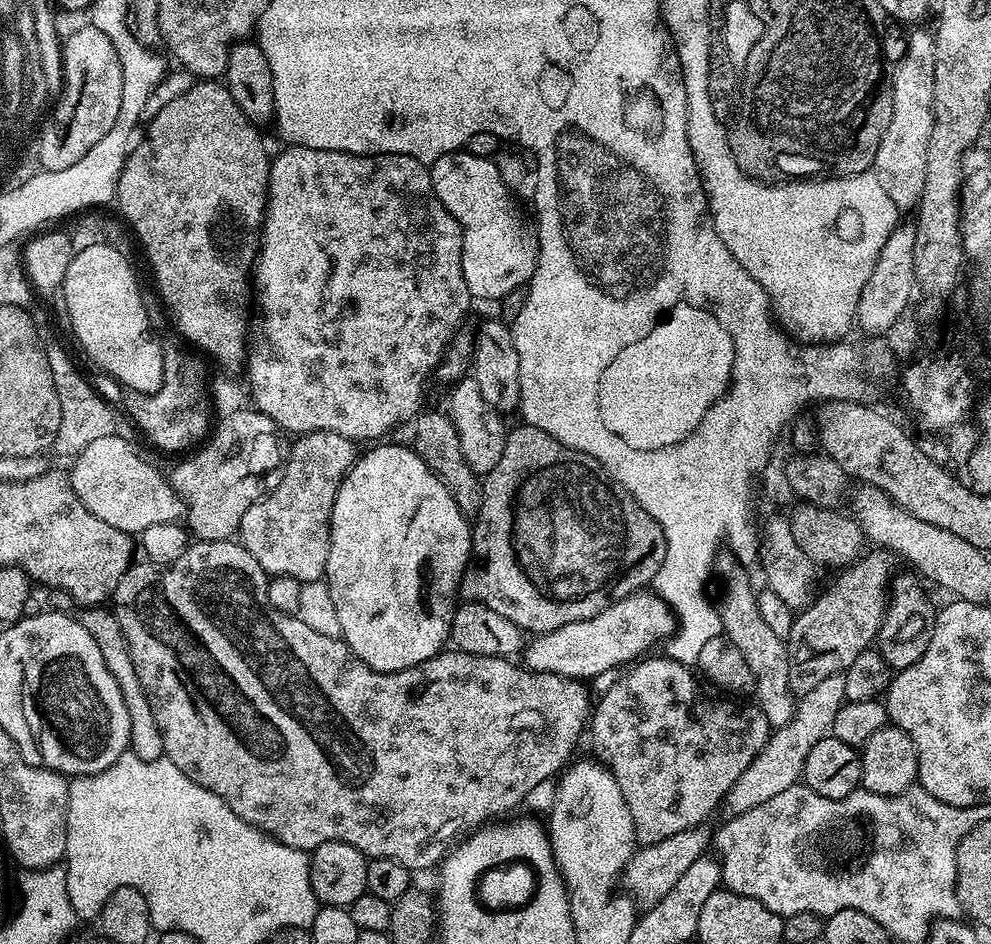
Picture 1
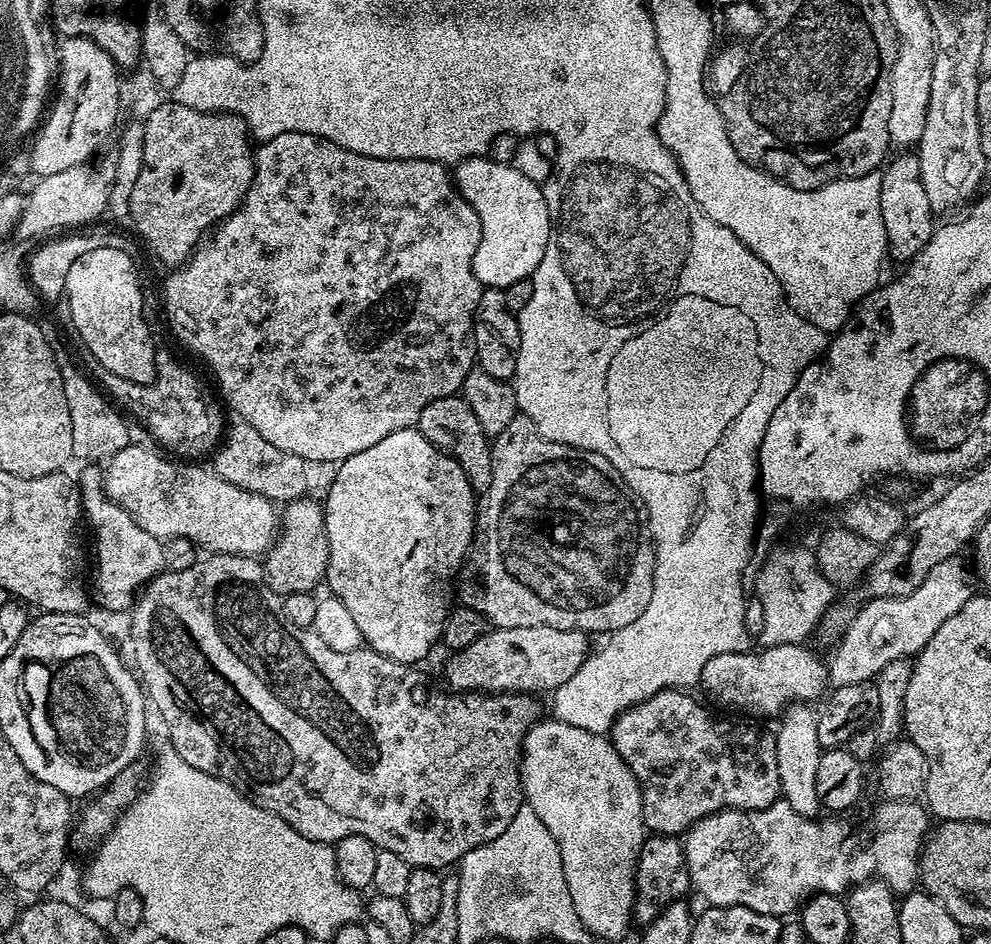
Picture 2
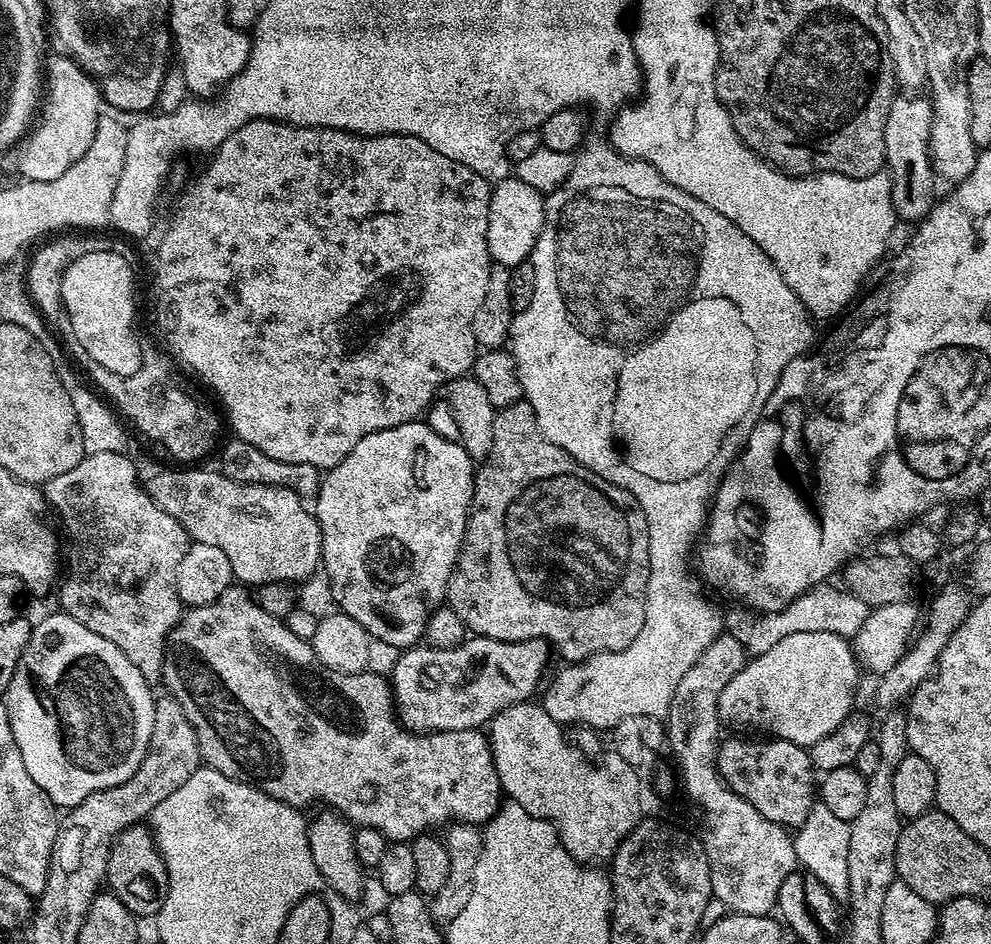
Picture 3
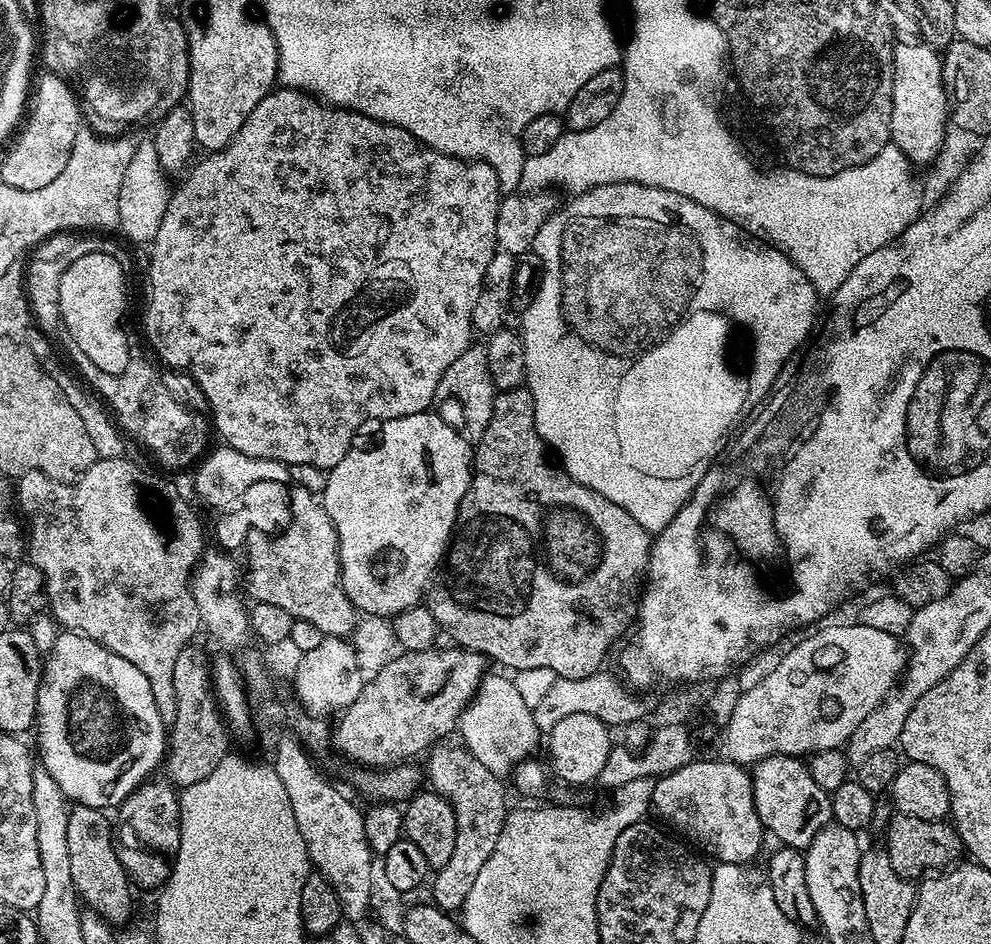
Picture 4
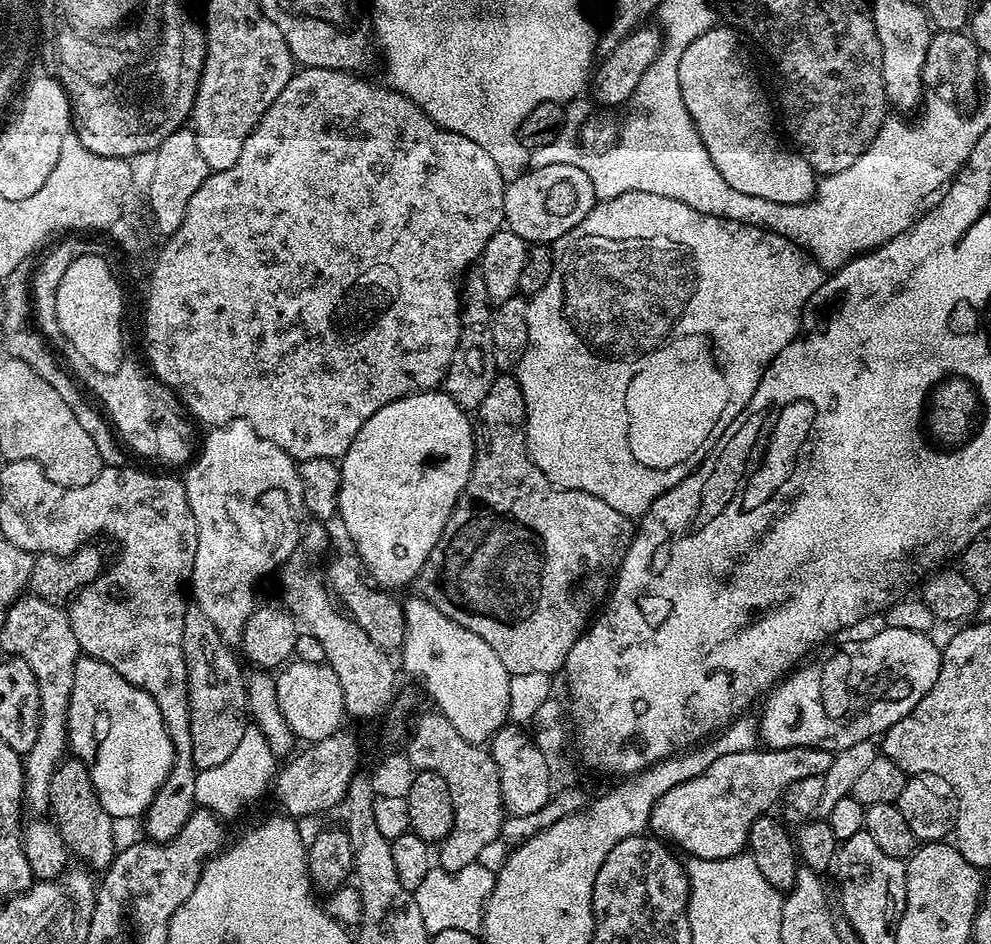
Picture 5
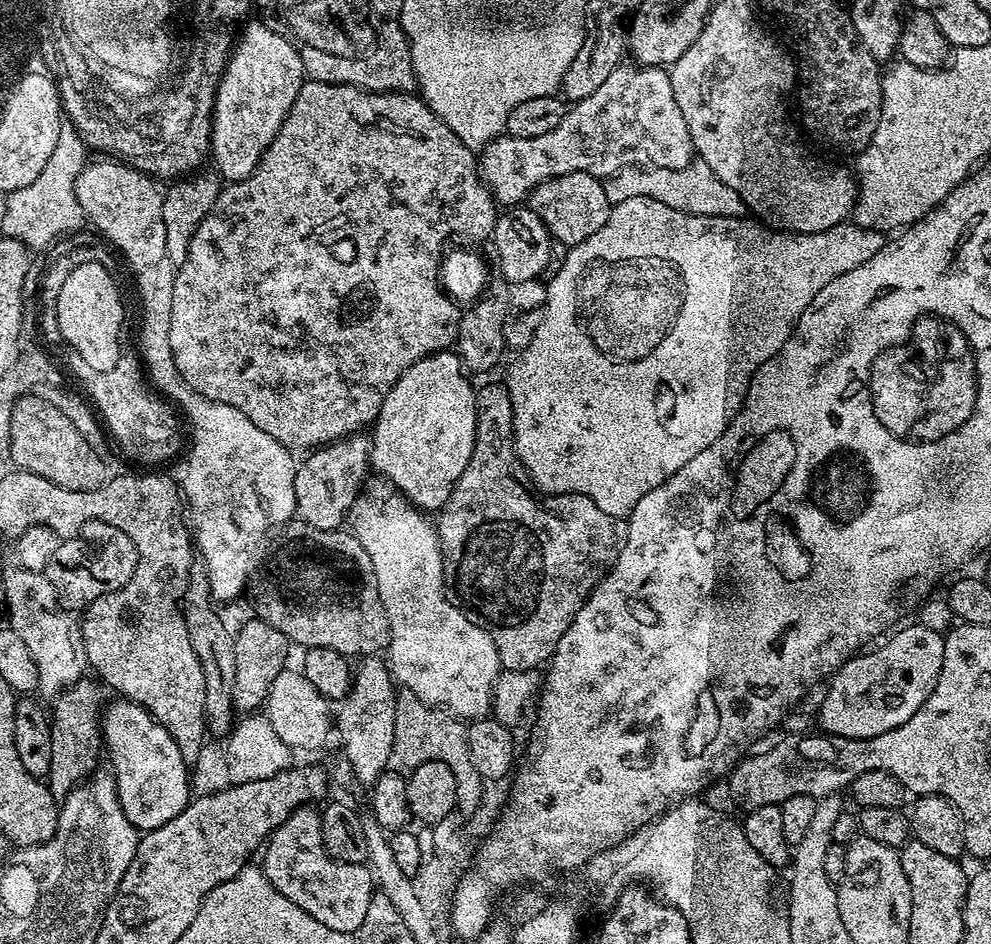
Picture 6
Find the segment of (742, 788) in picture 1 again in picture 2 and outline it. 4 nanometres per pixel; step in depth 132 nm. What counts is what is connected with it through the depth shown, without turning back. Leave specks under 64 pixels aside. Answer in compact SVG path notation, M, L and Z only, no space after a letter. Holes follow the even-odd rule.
M953 558L938 562L938 566L926 574L922 586L918 586L914 594L869 599L869 604L857 614L856 621L841 638L832 660L827 661L829 685L841 688L854 686L858 682L875 681L882 666L890 666L896 660L919 654L926 642L934 638L934 630L943 628L946 618L954 618L954 614L958 614L958 610L962 610L962 606L966 606L974 594L962 561Z

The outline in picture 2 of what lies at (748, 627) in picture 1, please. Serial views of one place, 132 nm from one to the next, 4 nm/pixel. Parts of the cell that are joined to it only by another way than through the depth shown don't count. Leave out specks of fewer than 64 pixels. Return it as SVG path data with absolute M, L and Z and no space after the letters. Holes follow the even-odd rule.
M811 703L790 704L779 717L780 729L775 729L774 732L782 799L790 806L794 806L798 814L810 817L815 817L821 811L818 798L818 762L822 749L818 742L817 715L817 709Z

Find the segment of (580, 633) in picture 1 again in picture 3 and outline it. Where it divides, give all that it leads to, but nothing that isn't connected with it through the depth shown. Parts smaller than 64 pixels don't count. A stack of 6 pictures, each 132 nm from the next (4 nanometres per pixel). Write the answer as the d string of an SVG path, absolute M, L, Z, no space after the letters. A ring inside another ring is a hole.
M477 635L464 639L453 648L413 646L397 655L400 657L390 671L396 715L409 732L421 734L483 729L502 710L533 699L532 691L541 687L540 675L548 664L548 652L550 653L549 645L543 640L502 642Z

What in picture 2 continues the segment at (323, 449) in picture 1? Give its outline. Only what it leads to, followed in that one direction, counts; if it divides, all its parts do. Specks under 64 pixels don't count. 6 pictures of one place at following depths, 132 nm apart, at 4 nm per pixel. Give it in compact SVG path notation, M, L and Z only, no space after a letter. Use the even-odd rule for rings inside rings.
M309 498L293 500L283 505L278 520L278 535L263 557L264 580L270 590L283 598L290 594L315 593L328 575L330 546L324 533L324 509Z

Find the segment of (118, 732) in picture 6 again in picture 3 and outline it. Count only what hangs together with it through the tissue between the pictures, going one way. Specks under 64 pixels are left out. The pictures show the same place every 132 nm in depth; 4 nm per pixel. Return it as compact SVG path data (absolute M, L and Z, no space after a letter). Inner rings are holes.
M56 610L53 616L46 617L41 624L37 623L33 627L30 642L14 670L14 678L10 678L6 699L10 730L14 730L14 742L18 742L18 750L22 750L22 762L26 762L26 771L30 773L30 778L34 778L34 782L38 782L38 786L42 786L42 790L60 810L78 806L98 790L106 790L118 786L118 782L126 782L126 778L130 778L138 770L148 749L150 730L154 730L154 692L138 666L134 666L134 662L130 662L130 658L126 658L126 654L122 654L122 650L114 646L114 642L106 642L106 638L102 638L102 634L94 634L94 630L86 630L86 626L78 622L78 618L68 616L62 610Z

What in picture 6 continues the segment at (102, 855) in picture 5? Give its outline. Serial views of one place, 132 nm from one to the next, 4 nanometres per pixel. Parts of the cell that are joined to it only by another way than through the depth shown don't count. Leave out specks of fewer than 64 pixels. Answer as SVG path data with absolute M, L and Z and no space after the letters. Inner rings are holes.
M82 678L61 692L50 708L50 768L44 777L52 796L63 801L82 781L97 769L99 756L102 756L102 694L88 678Z

